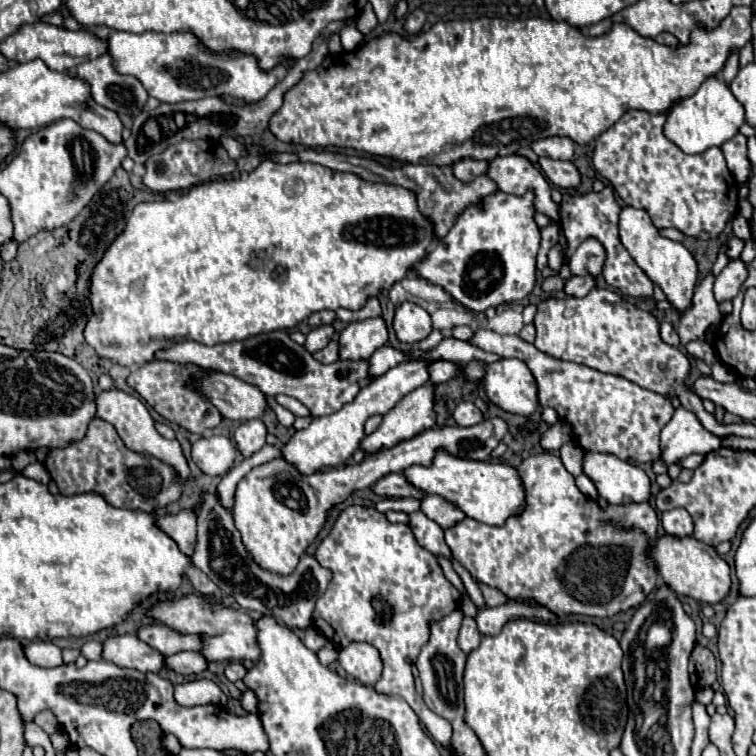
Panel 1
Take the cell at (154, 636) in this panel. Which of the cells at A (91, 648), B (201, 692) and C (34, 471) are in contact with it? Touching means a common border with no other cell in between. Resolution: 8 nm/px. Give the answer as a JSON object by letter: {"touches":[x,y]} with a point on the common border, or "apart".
{"A":"apart","B":"apart","C":"apart"}

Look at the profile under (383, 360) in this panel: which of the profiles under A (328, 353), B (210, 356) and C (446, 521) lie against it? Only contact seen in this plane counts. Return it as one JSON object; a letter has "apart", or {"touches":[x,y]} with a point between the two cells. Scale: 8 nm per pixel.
{"A":"apart","B":{"touches":[368,370]},"C":"apart"}

